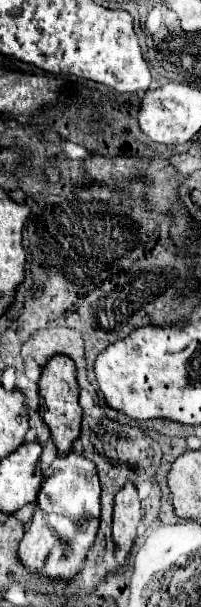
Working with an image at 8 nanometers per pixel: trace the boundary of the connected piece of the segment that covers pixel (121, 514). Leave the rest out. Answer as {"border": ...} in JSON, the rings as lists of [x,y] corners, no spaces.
{"border":[[[126,484],[114,498],[114,528],[112,528],[112,540],[114,540],[114,554],[120,566],[126,564],[126,558],[130,554],[130,548],[136,538],[136,528],[142,520],[140,510],[140,498],[134,484]]]}

